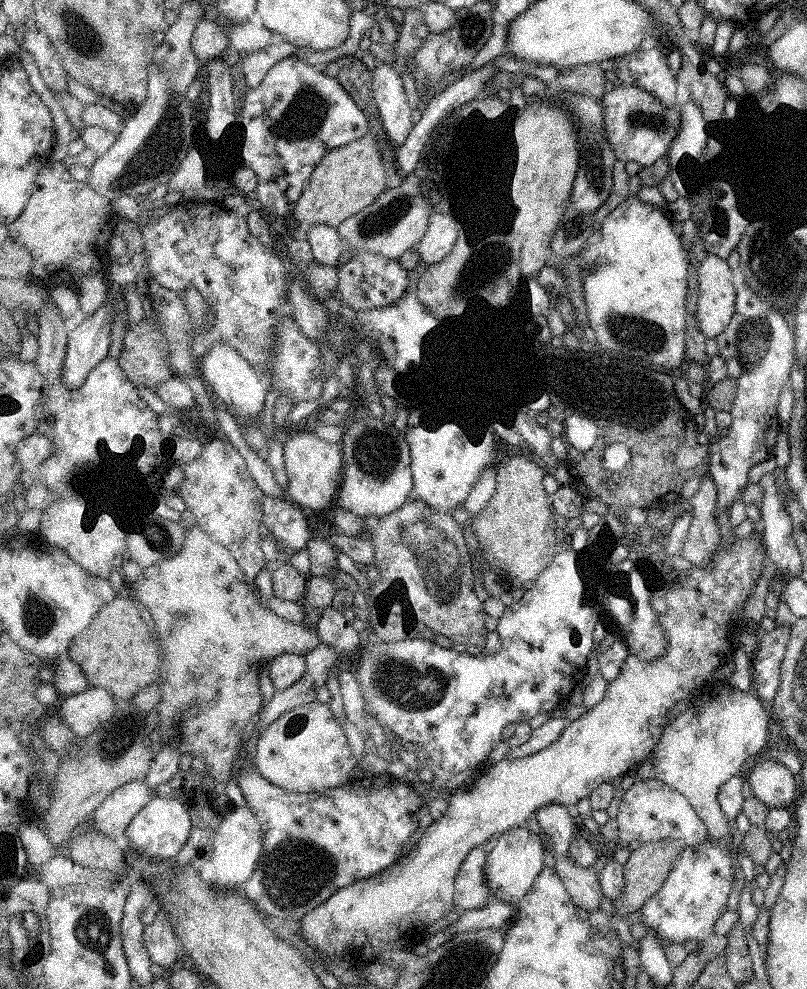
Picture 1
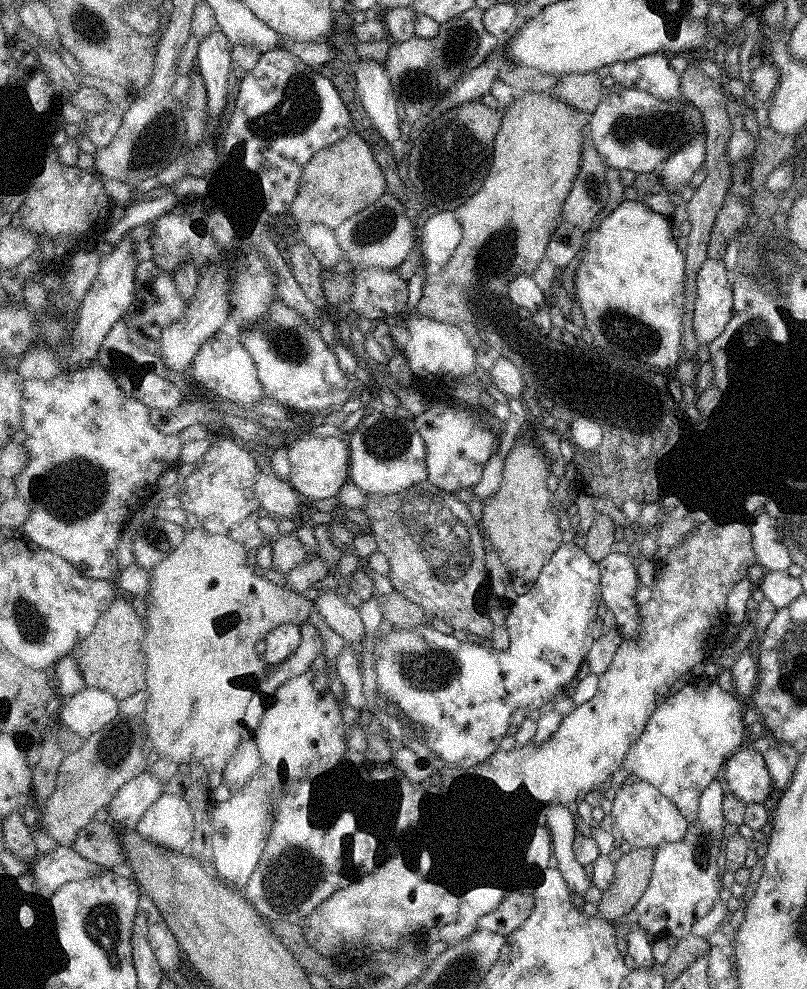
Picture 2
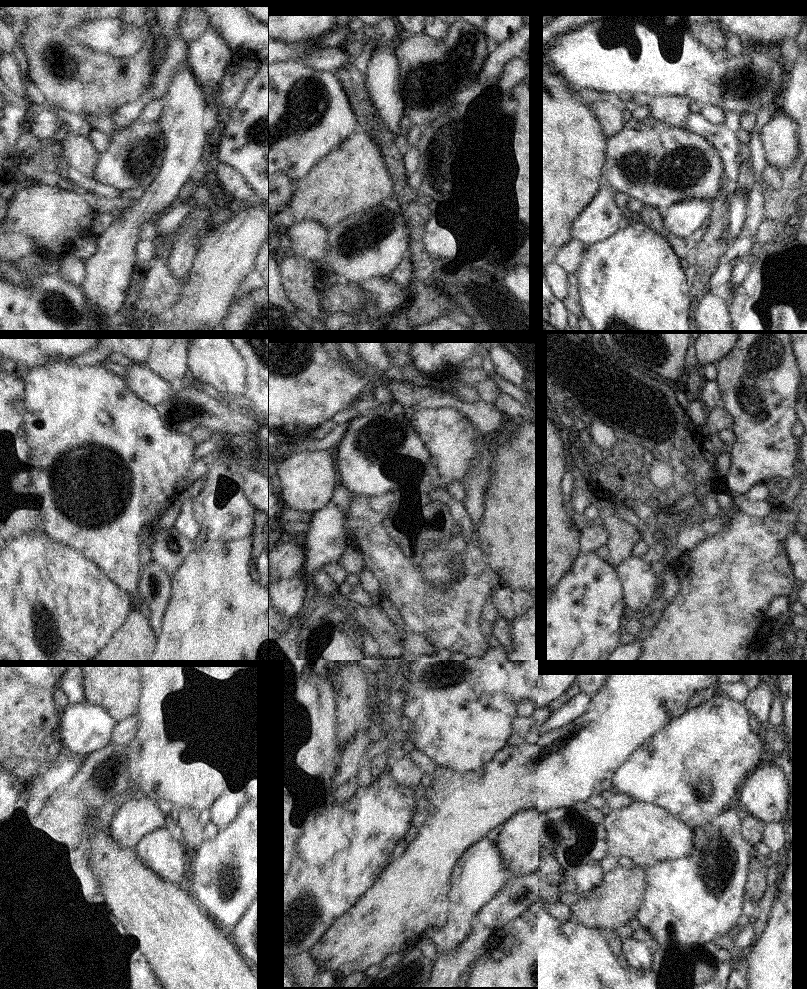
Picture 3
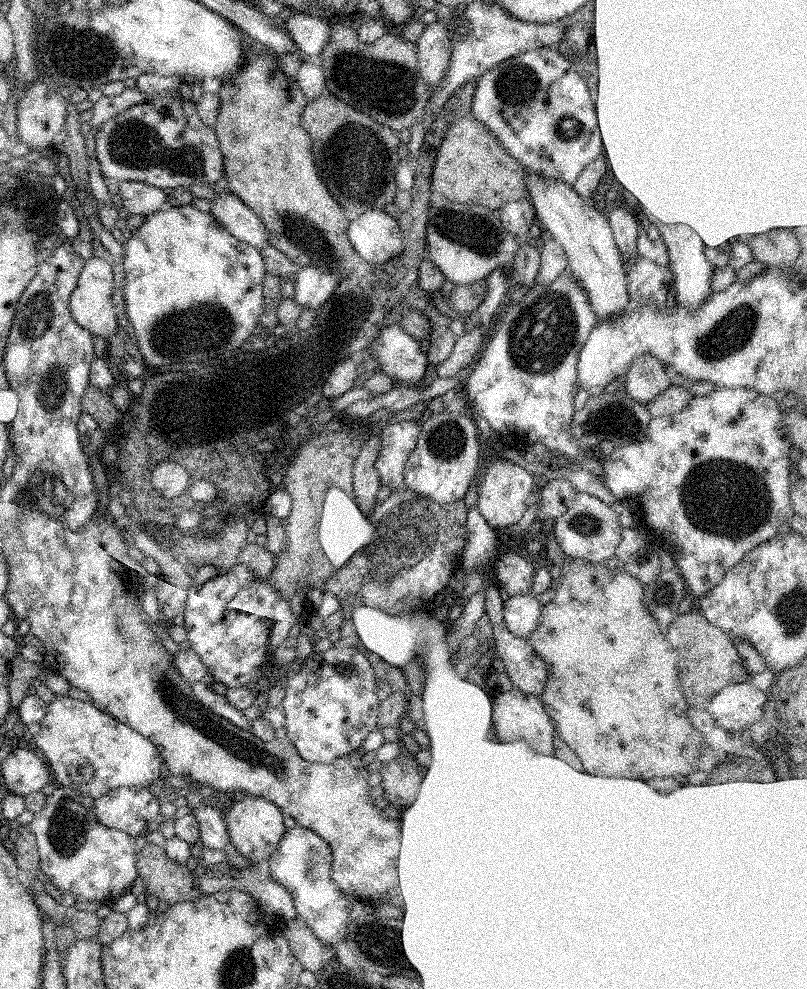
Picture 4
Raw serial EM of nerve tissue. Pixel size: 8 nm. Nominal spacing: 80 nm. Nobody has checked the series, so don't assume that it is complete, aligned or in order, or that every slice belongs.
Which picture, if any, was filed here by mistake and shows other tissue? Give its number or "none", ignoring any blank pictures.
none

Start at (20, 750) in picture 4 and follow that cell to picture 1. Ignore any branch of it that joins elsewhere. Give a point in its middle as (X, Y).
(772, 784)

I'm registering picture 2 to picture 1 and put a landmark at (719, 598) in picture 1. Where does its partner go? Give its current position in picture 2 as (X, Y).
(705, 589)

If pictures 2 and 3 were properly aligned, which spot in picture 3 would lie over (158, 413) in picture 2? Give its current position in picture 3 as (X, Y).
(163, 410)

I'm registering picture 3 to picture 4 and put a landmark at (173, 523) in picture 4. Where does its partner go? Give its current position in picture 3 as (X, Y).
(662, 506)

